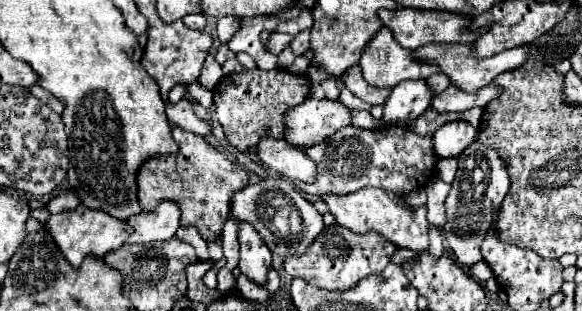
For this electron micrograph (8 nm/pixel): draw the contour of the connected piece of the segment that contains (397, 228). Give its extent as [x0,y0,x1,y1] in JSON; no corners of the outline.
[322,187,429,253]

